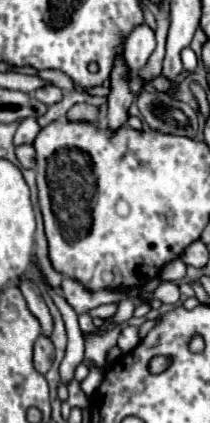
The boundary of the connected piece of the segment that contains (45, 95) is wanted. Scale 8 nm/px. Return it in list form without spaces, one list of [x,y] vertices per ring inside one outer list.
[[[42,86],[42,88],[38,88],[38,90],[34,92],[34,96],[36,96],[40,102],[44,102],[46,106],[52,106],[52,104],[56,104],[56,102],[62,98],[62,90],[56,88],[56,86]]]

